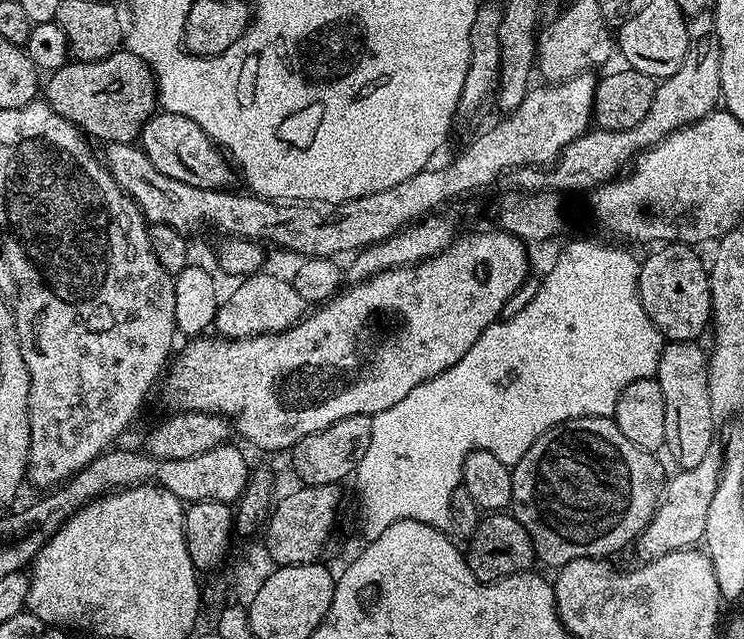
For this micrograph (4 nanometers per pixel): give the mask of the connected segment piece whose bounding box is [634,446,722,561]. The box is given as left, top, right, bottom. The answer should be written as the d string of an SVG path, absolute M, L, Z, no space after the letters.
M712 447L698 462L698 466L677 471L677 476L667 481L666 489L652 520L640 533L634 548L640 551L639 559L657 560L662 554L670 554L679 548L690 548L699 545L706 530L706 510L710 510L710 498L718 490L722 452L719 447Z

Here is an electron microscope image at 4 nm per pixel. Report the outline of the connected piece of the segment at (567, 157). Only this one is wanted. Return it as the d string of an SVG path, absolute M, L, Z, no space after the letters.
M705 10L688 20L688 49L682 66L673 75L659 81L654 94L654 103L650 106L650 114L638 122L638 126L630 126L630 130L602 130L596 128L574 138L563 150L562 154L553 160L547 167L518 168L511 173L515 187L522 192L543 192L555 190L561 194L567 194L571 188L588 188L595 190L599 184L605 184L608 180L615 180L635 161L640 153L647 148L652 148L658 142L662 142L670 134L674 134L679 128L685 128L693 124L703 116L707 116L721 103L720 98L720 39L714 35L716 24L712 21L711 11Z

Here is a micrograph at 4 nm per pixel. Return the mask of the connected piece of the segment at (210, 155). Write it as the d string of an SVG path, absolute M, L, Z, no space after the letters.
M157 111L144 123L138 143L144 149L146 158L154 162L154 170L162 170L162 174L178 178L178 182L186 182L186 186L224 190L231 185L228 183L232 180L232 172L234 176L234 168L229 157L213 144L198 122L182 114Z

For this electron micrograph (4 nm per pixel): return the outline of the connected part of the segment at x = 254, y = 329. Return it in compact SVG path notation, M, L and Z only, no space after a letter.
M261 270L245 276L228 297L219 301L216 309L215 331L221 337L241 340L247 336L261 336L267 332L285 332L304 319L309 304L294 290L291 279L275 276L269 270Z

